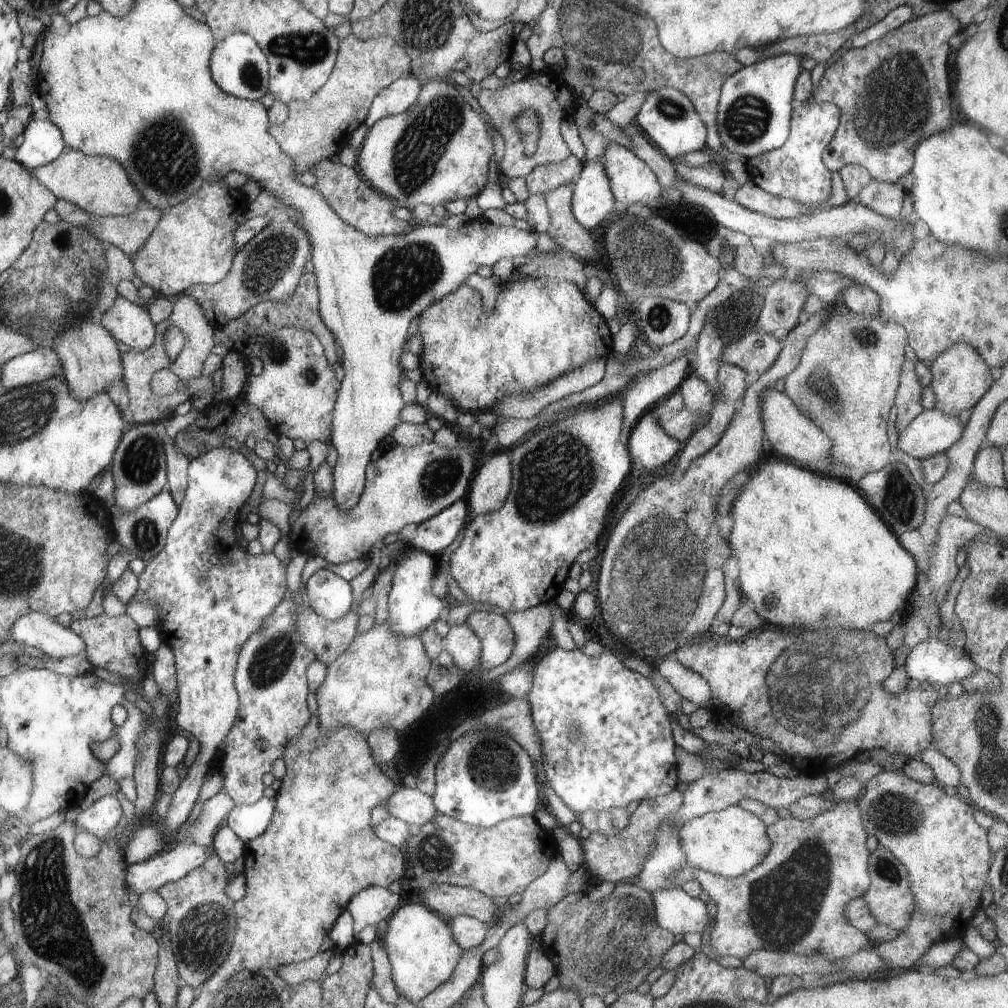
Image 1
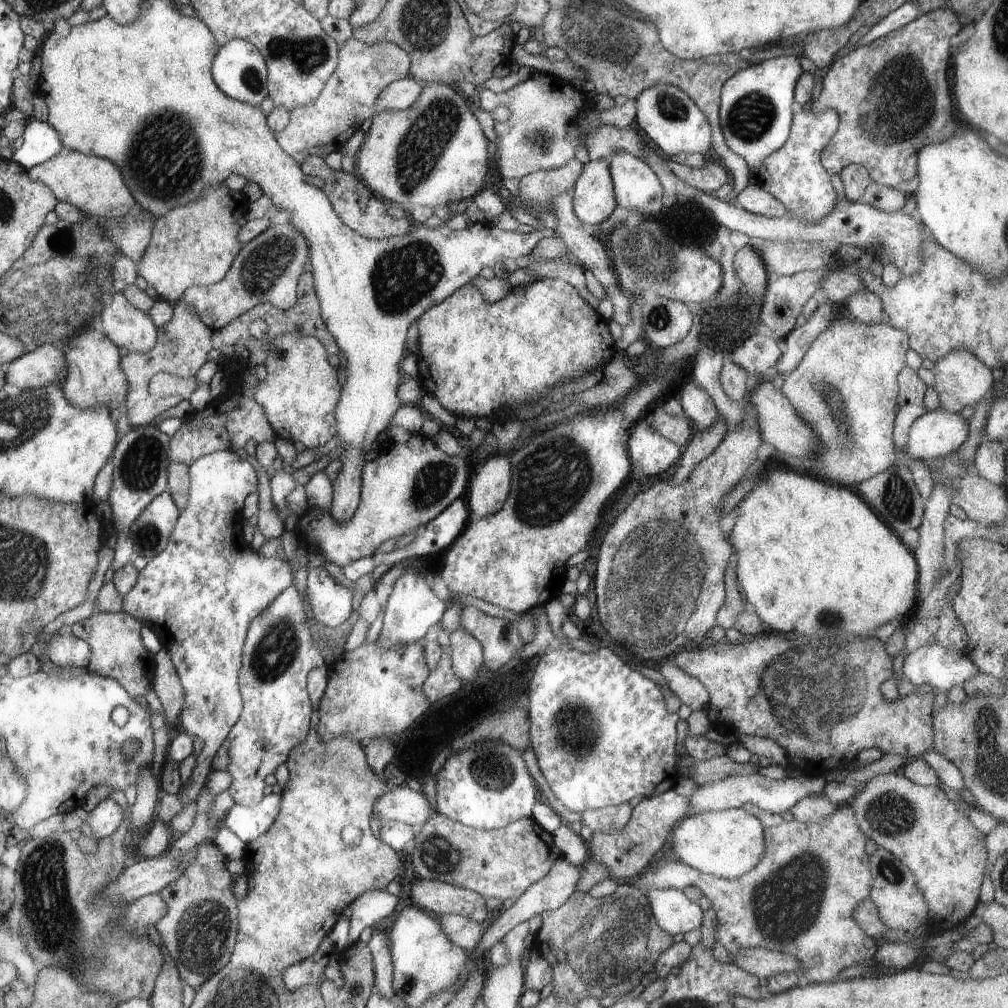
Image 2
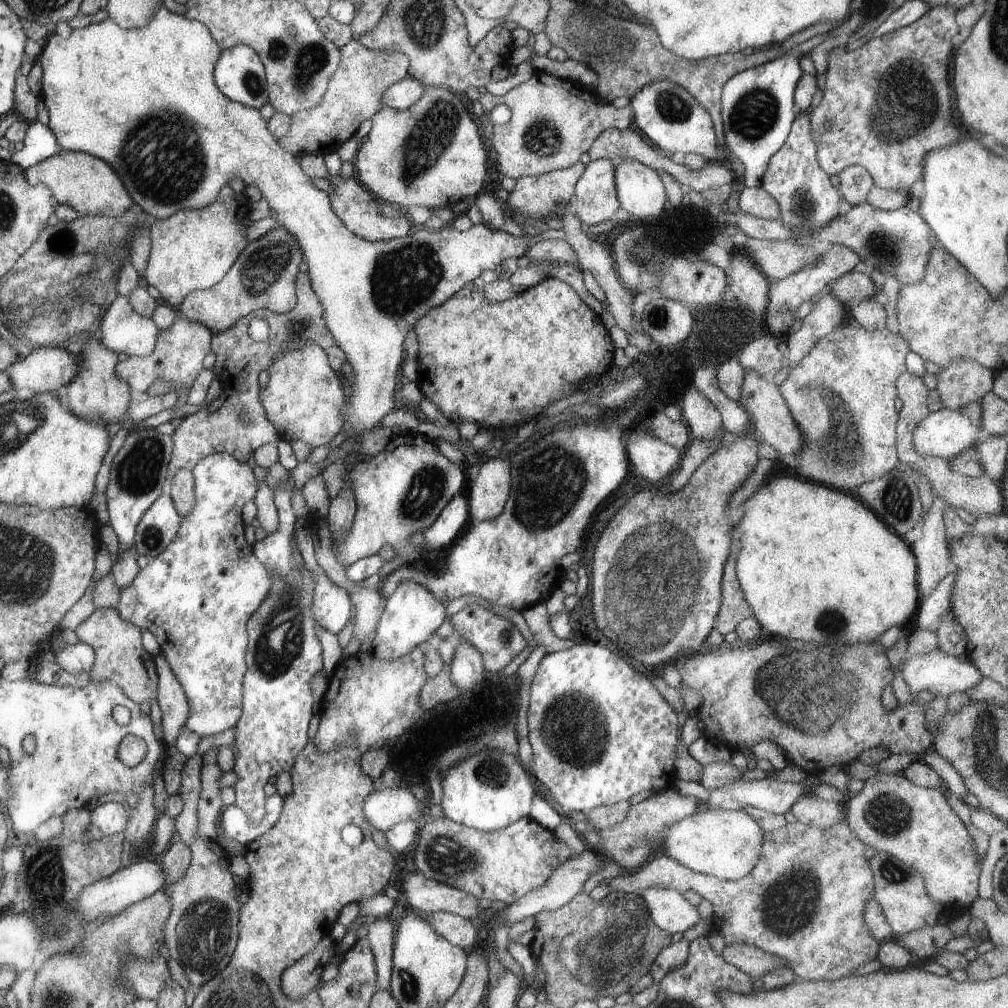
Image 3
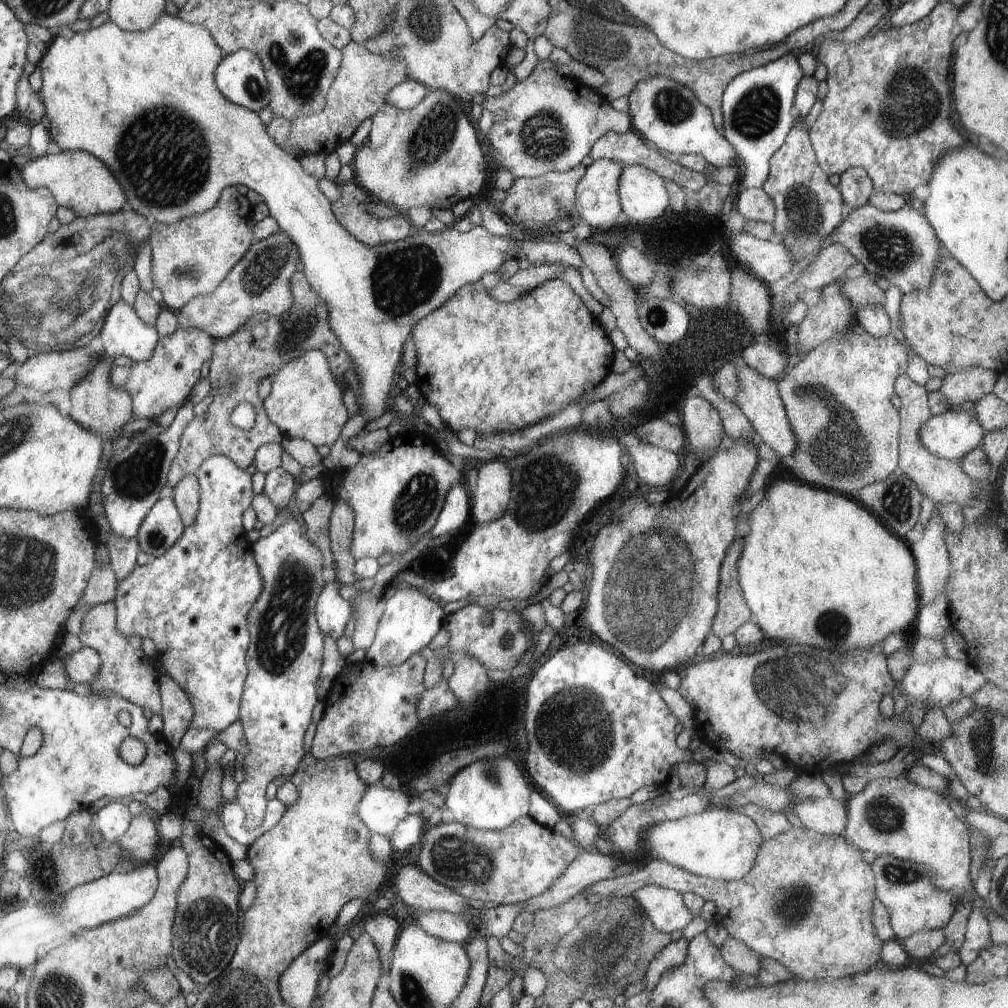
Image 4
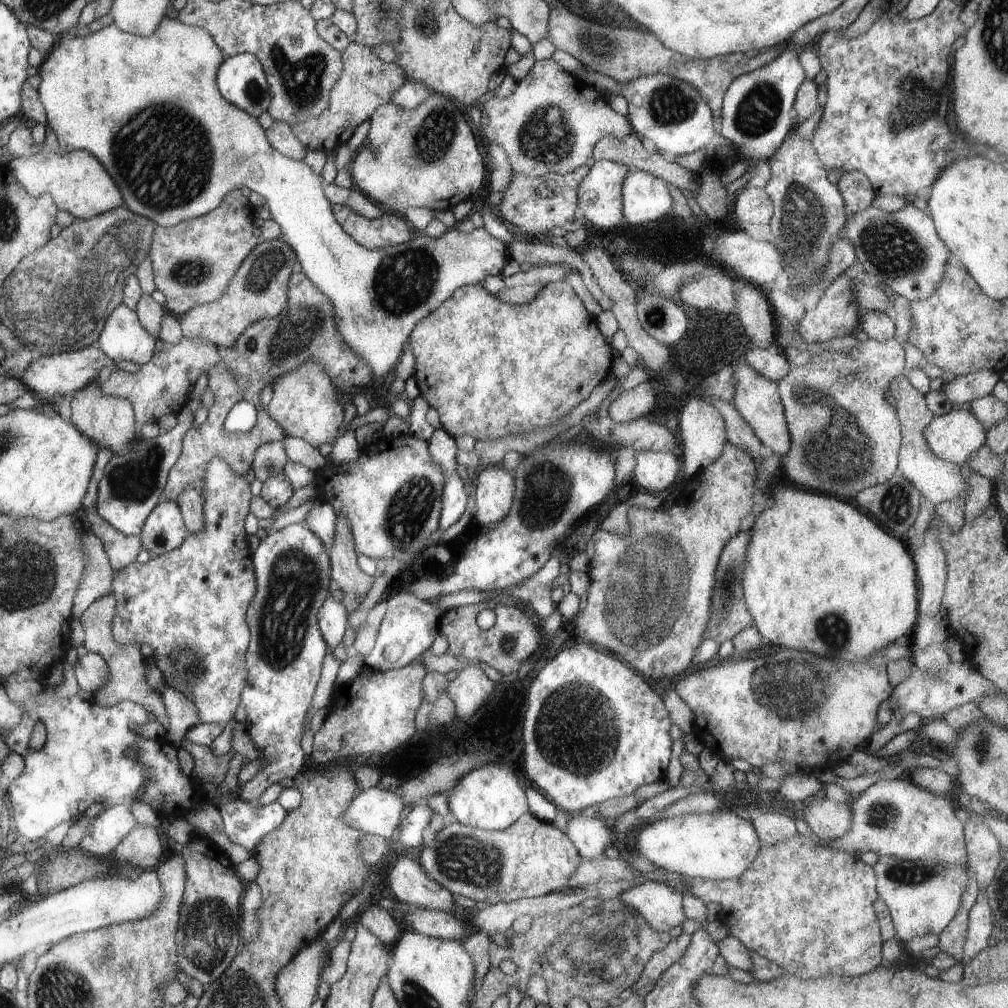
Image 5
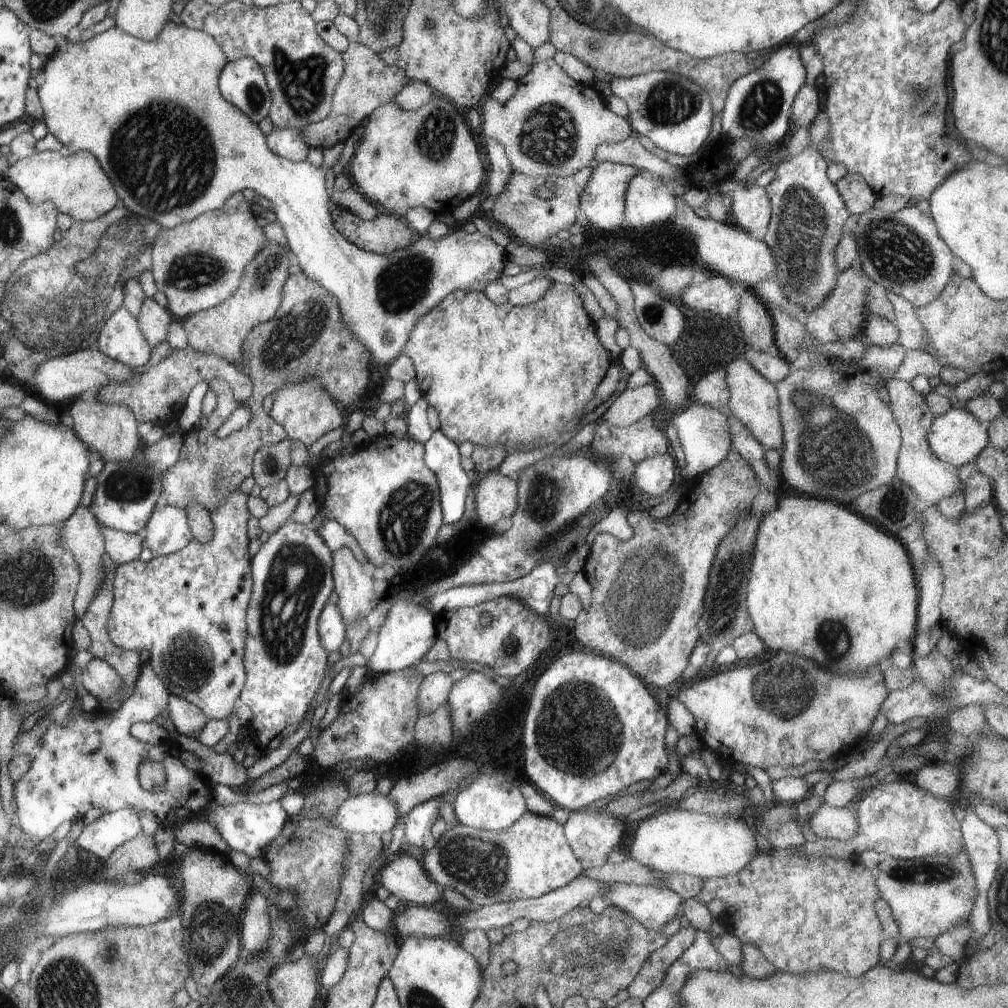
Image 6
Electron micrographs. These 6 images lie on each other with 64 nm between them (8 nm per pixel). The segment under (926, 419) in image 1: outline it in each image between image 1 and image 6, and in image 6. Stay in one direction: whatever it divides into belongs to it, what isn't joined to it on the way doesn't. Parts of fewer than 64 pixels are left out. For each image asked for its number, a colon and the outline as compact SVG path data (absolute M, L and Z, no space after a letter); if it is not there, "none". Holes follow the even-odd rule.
2: M937 408L935 412L925 412L911 424L907 438L907 456L913 460L929 462L943 460L957 452L969 436L969 422L961 414L953 414Z
3: M939 410L913 428L913 446L923 456L951 460L975 446L977 426L961 410Z
4: M955 408L931 416L919 430L919 440L929 454L955 464L961 464L965 454L979 448L983 436L985 430L979 426L977 418Z
5: M955 408L929 422L925 440L937 458L963 466L985 444L985 432L983 424L971 412Z
6: M951 406L943 416L937 416L925 436L929 442L931 452L945 464L951 464L955 468L961 468L965 464L973 464L977 454L989 446L989 436L987 436L987 424L981 424L973 414L967 410L961 410L959 406Z

